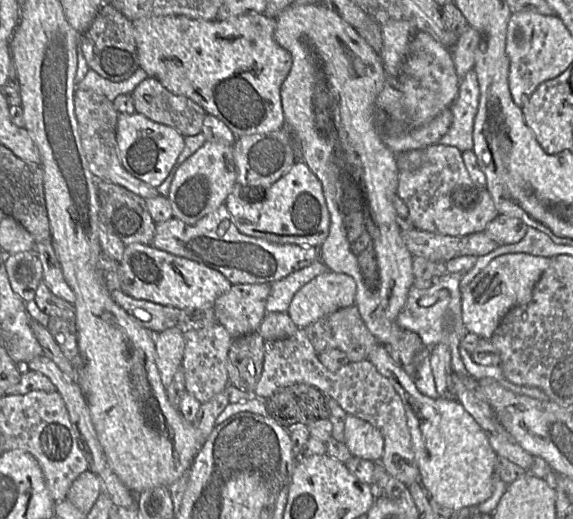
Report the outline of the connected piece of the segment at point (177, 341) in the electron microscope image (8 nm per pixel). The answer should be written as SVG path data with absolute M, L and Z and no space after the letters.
M175 328L155 334L156 364L162 384L167 388L181 365L184 351L183 333Z

